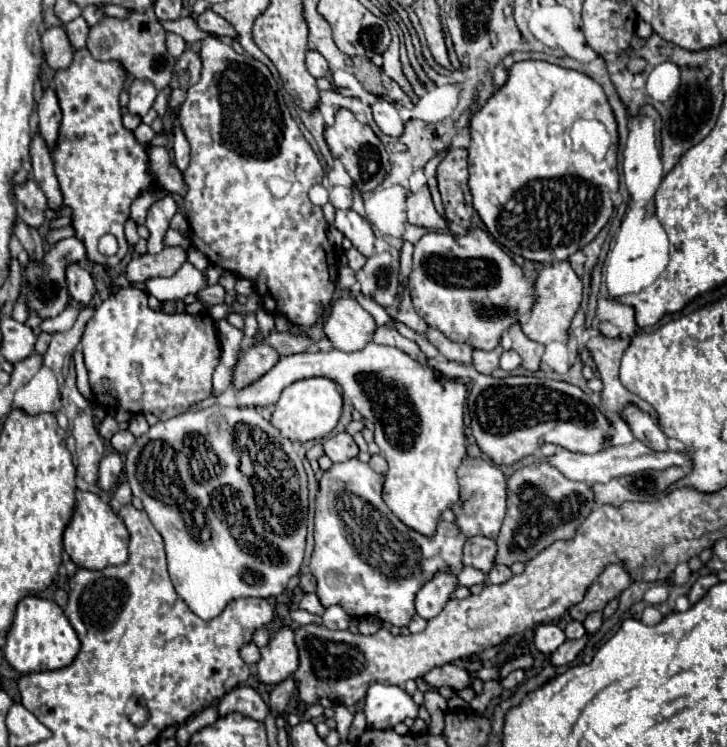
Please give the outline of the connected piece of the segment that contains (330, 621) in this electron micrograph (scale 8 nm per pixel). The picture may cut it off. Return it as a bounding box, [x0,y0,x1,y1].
[322,606,352,630]

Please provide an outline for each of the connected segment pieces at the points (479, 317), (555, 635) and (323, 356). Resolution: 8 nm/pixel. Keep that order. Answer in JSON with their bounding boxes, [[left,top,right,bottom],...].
[[410,228,534,350],[534,624,566,654],[236,342,466,536]]

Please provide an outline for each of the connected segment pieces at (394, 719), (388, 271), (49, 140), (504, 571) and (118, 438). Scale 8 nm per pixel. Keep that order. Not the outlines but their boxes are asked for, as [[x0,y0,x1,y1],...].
[[364,684,418,730],[356,252,400,308],[38,88,62,148],[486,564,512,584],[110,430,134,454]]

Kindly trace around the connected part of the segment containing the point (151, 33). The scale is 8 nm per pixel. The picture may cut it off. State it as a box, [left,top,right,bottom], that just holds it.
[86,12,176,90]

